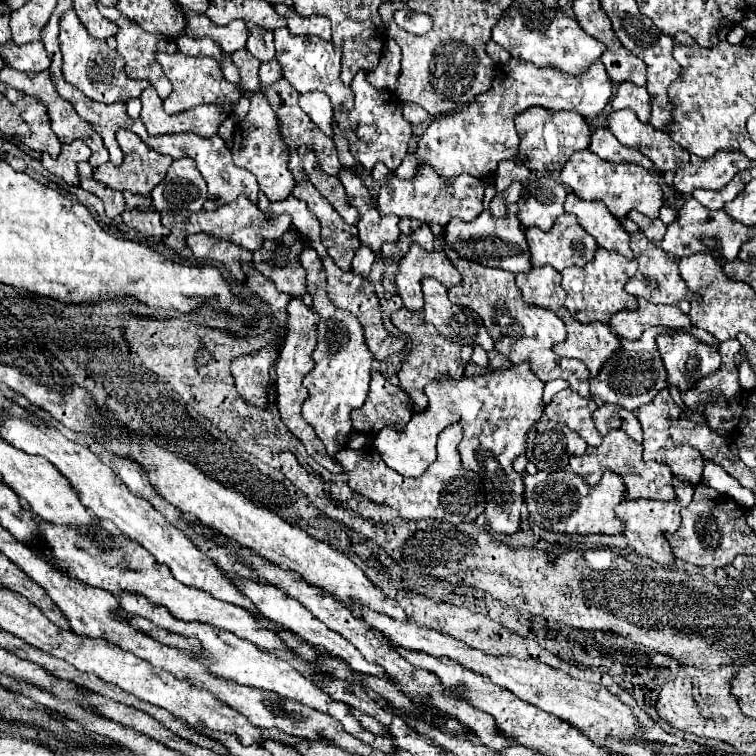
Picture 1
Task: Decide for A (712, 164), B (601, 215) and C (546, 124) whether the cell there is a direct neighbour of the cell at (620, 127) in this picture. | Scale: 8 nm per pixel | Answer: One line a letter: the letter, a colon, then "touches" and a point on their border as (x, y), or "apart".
A: touches (683, 163)
B: apart
C: apart

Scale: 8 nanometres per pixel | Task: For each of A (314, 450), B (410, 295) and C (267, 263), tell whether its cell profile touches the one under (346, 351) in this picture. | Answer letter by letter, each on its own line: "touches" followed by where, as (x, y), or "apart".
A: touches (308, 390)
B: apart
C: touches (305, 276)

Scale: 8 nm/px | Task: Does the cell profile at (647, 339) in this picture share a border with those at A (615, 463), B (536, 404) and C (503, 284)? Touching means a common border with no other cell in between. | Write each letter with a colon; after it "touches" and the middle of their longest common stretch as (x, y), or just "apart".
A: apart
B: apart
C: touches (589, 386)

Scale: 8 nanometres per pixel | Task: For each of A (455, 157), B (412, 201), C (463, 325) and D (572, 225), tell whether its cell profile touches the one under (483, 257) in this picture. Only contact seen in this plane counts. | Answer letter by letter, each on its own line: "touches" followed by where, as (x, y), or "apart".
A: apart
B: touches (463, 219)
C: apart
D: touches (528, 247)

